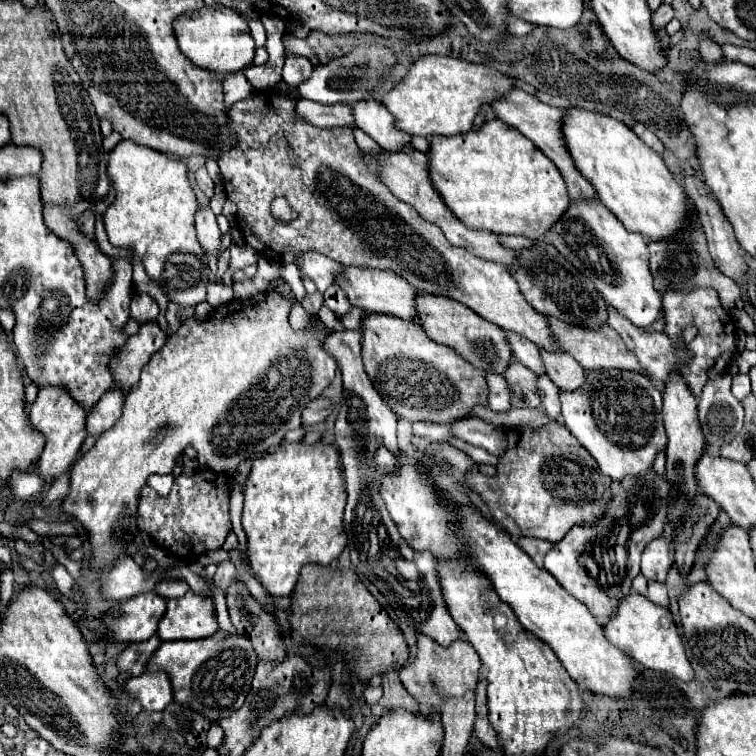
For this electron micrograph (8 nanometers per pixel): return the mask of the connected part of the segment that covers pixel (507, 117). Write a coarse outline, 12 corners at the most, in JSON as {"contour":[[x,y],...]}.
{"contour":[[511,89],[491,103],[557,165],[571,201],[597,199],[567,157],[561,109]]}

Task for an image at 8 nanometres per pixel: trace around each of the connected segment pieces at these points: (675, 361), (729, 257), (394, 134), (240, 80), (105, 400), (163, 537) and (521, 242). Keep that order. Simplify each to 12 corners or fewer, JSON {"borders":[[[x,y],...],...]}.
{"borders":[[[609,307],[609,325],[653,383],[689,359],[663,333],[645,333]],[[699,177],[681,179],[695,201],[721,273],[745,293],[743,251]],[[379,101],[351,105],[355,125],[383,149],[409,145]],[[241,71],[223,81],[225,111],[253,95],[253,87]],[[107,391],[87,411],[87,435],[109,431],[121,411],[125,395]],[[175,477],[143,487],[137,525],[183,559],[221,549],[229,479]],[[500,235],[502,244],[515,250],[530,248],[537,242],[527,237]]]}

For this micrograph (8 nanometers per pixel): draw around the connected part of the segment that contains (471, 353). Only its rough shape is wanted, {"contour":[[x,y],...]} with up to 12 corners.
{"contour":[[417,295],[429,339],[477,369],[503,373],[503,331],[459,301]]}

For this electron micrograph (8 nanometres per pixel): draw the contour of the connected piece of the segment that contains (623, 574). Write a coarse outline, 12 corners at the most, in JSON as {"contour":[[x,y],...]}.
{"contour":[[621,479],[543,567],[599,623],[631,593],[663,533],[671,483]]}

